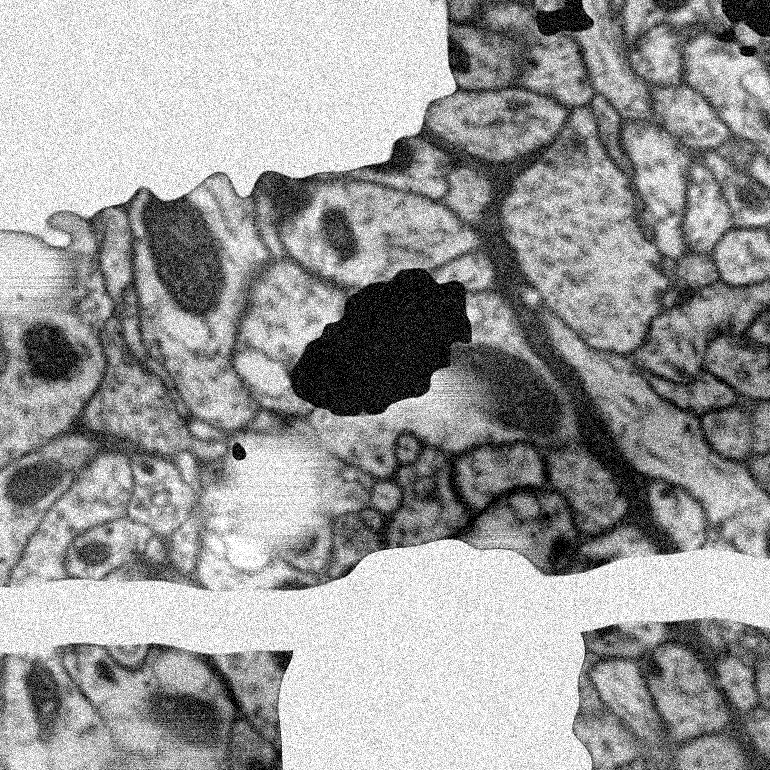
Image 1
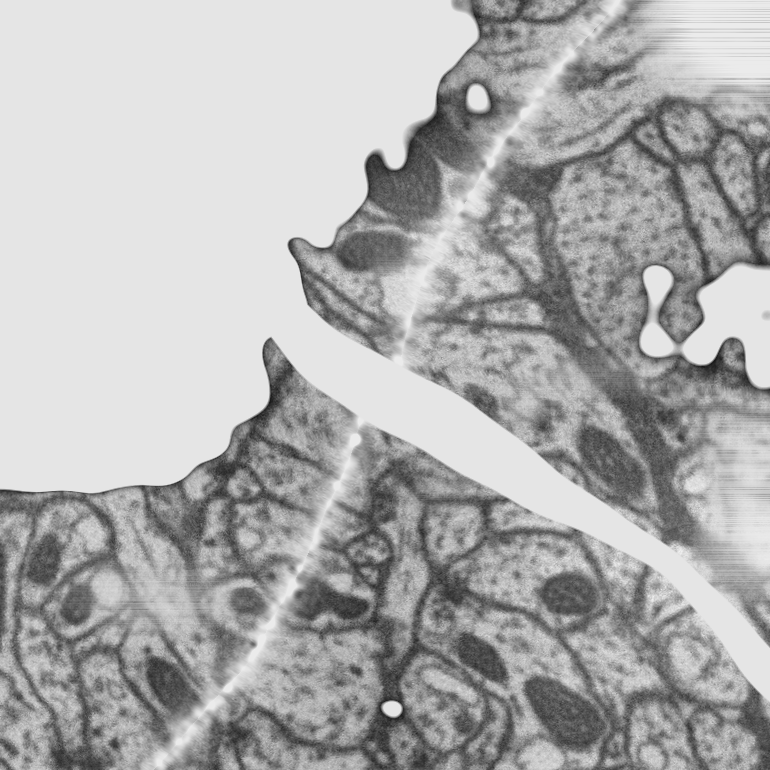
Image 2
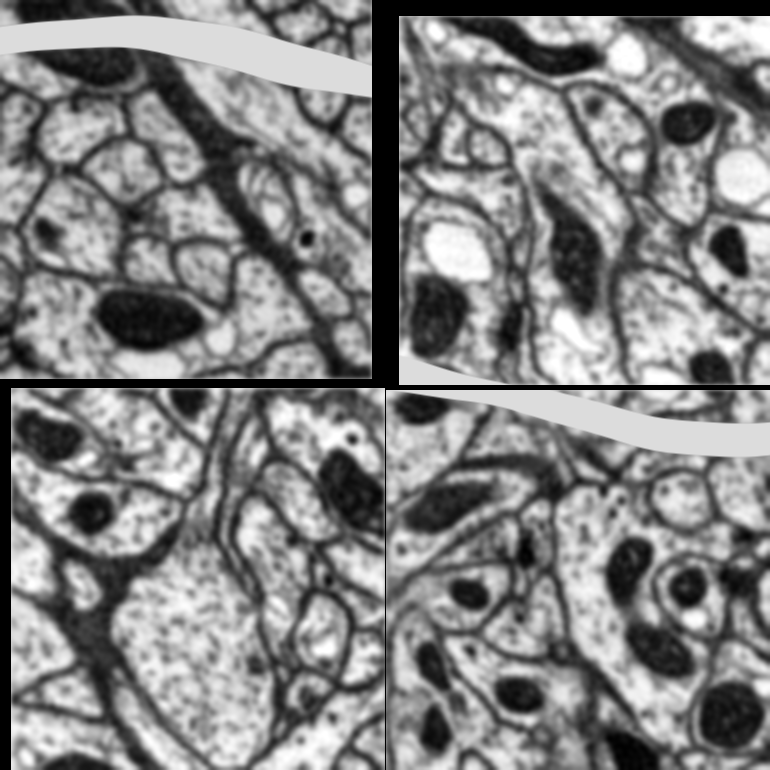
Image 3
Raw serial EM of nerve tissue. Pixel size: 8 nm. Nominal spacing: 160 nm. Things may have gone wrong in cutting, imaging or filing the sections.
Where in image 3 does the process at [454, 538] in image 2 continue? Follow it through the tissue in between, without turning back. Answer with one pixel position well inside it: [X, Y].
[7, 185]

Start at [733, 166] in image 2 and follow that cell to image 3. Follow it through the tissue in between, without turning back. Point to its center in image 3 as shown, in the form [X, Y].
[322, 636]

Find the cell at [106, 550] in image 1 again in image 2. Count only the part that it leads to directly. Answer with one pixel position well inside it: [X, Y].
[84, 602]

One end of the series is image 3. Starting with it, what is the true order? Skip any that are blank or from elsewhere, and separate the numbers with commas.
3, 1, 2

